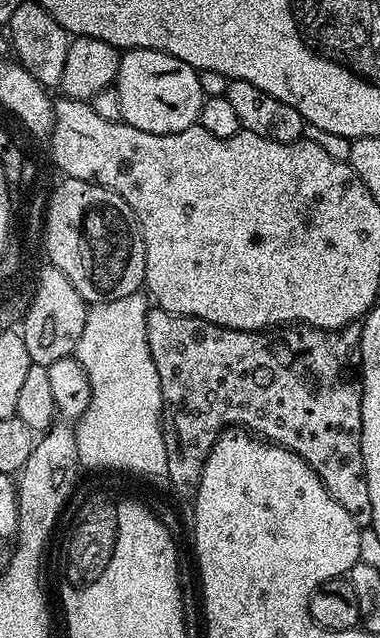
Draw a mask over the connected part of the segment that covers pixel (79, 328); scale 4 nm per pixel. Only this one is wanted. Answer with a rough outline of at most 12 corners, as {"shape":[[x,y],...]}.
{"shape":[[60,269],[45,271],[27,353],[50,365],[76,352],[89,307]]}

